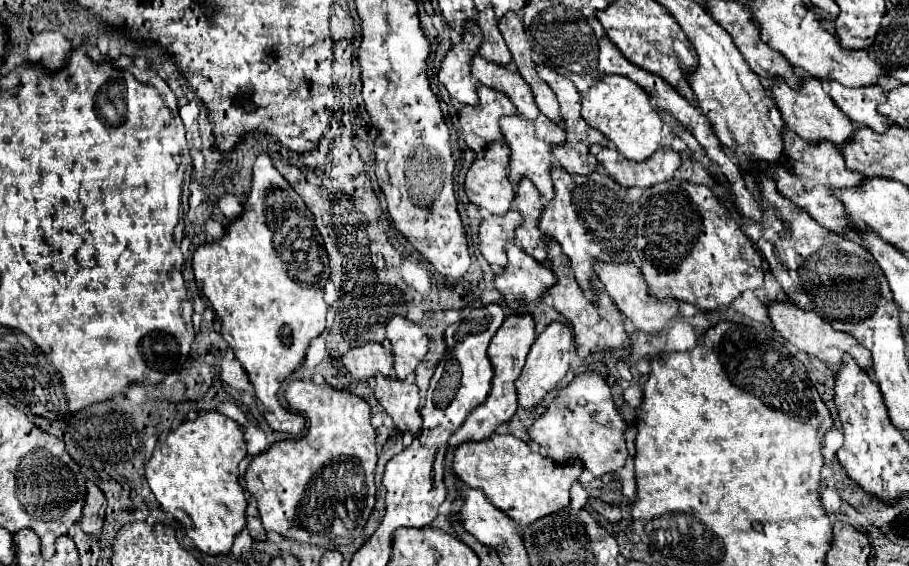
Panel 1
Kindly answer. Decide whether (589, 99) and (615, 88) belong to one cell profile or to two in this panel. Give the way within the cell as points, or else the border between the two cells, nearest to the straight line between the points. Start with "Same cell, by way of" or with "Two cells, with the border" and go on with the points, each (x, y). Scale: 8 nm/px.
Same cell, by way of (602, 105)

